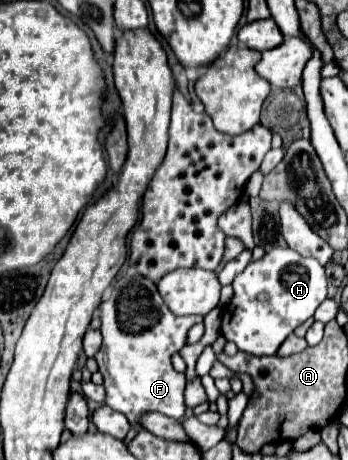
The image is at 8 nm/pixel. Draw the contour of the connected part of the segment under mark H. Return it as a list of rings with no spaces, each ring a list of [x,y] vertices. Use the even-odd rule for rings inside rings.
[[[273,248],[261,260],[253,260],[241,274],[233,280],[235,294],[231,302],[223,308],[221,334],[235,342],[239,350],[253,356],[271,356],[283,344],[283,340],[307,318],[313,316],[315,308],[327,298],[327,278],[325,268],[315,258],[305,258],[291,248]]]

